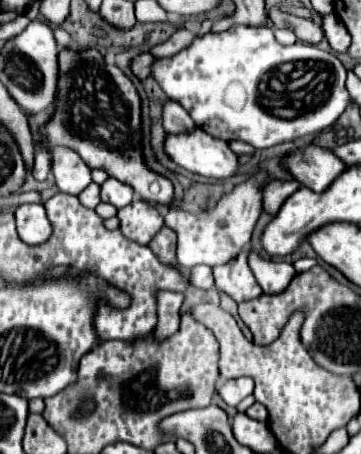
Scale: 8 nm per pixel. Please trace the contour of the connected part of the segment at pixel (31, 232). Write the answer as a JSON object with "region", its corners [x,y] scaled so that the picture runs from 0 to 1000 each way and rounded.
{"region":[[[72,447],[44,460],[44,500],[50,518],[78,540],[116,540],[144,518],[144,491],[127,478],[127,460],[100,447]]]}

